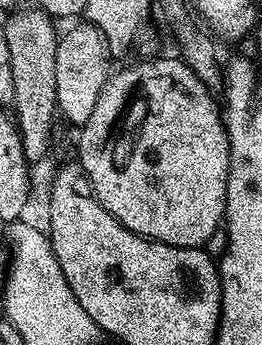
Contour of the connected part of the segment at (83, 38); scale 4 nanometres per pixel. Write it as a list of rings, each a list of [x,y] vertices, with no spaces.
[[[78,21],[75,27],[70,27],[67,31],[61,32],[56,49],[56,97],[58,98],[58,110],[61,118],[66,118],[68,122],[81,125],[92,117],[92,109],[96,106],[104,85],[112,74],[112,56],[109,51],[109,43],[104,33],[96,25],[87,21]]]

